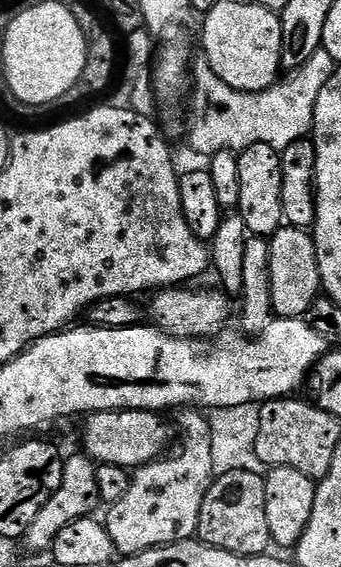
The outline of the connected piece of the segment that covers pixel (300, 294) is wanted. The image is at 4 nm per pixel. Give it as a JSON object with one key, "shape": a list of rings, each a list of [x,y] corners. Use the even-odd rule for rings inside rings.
{"shape":[[[283,225],[270,235],[270,275],[272,276],[272,304],[280,318],[306,318],[312,304],[323,293],[320,264],[313,233]]]}

